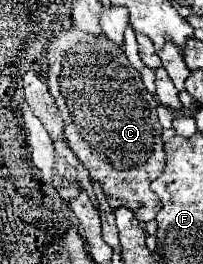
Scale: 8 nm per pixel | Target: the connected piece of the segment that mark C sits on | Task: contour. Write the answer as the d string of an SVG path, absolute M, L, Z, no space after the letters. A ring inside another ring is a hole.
M66 28L58 30L54 38L50 38L50 46L46 46L46 66L50 66L50 82L48 90L54 94L52 84L58 84L56 94L66 94L68 122L80 130L78 140L68 140L74 154L88 168L90 178L98 182L108 196L108 204L112 208L124 206L136 214L140 222L152 220L160 210L158 196L150 190L152 180L156 180L166 164L164 146L162 146L162 126L156 116L156 98L144 88L140 80L140 72L134 70L120 46L114 46L106 34L86 34L86 30Z

